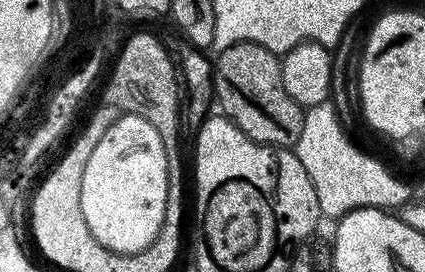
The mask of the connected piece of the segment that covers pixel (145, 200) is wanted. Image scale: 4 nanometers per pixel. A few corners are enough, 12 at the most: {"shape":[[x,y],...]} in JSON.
{"shape":[[148,118],[111,119],[80,210],[109,252],[144,251],[171,183]]}

